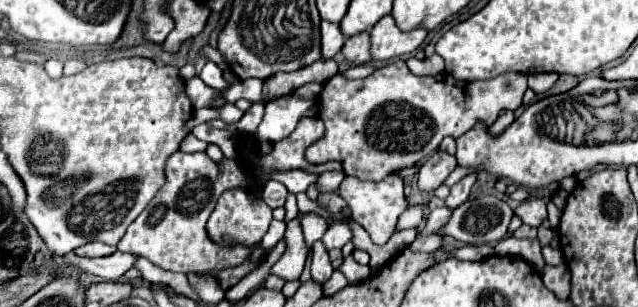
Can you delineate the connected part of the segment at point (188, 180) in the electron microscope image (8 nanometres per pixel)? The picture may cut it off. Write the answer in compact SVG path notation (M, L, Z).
M176 152L174 156L170 156L170 162L166 162L166 186L162 186L162 190L152 198L146 210L128 226L126 234L118 242L118 250L140 254L164 270L184 274L238 266L238 262L244 262L252 254L254 246L218 246L208 238L204 226L222 192L248 186L254 190L258 184L260 180L252 178L248 170L242 170L238 160L226 158L216 164L202 152Z

